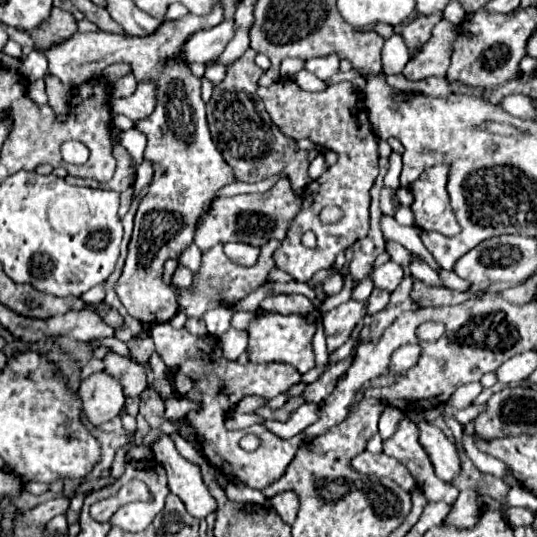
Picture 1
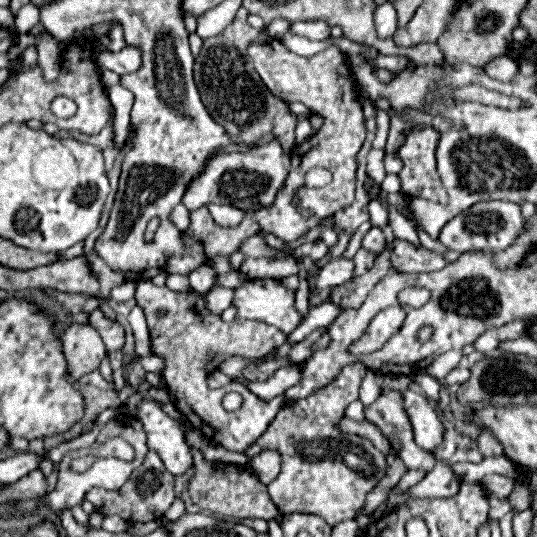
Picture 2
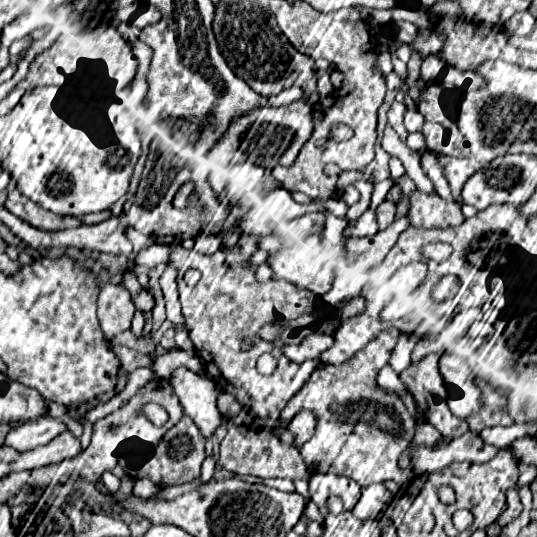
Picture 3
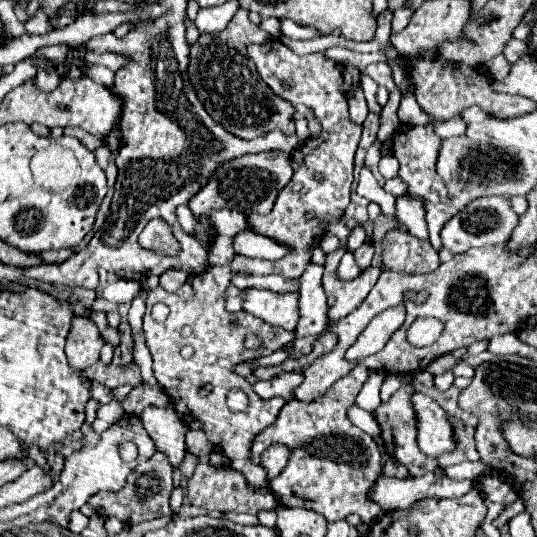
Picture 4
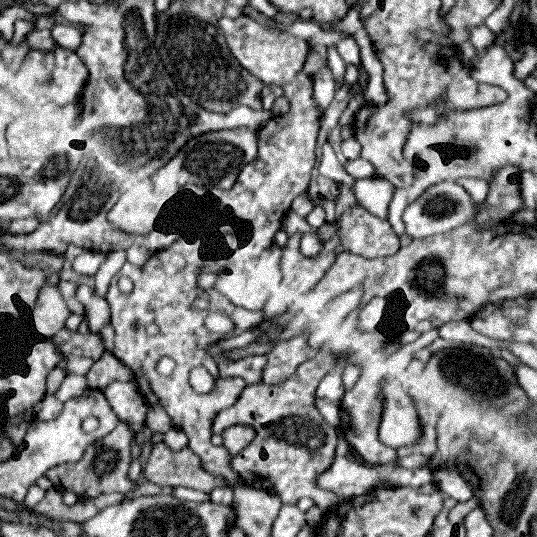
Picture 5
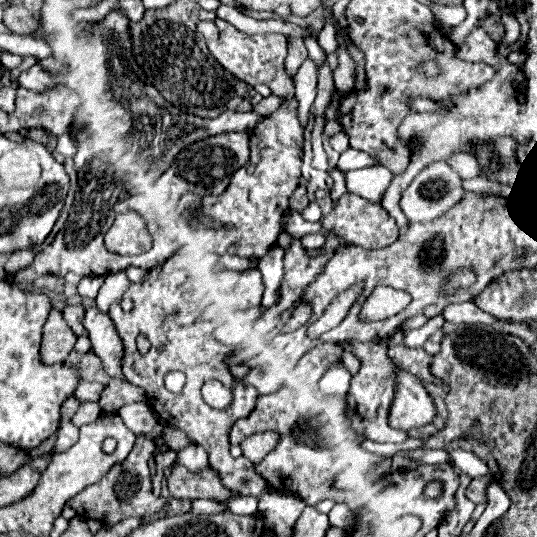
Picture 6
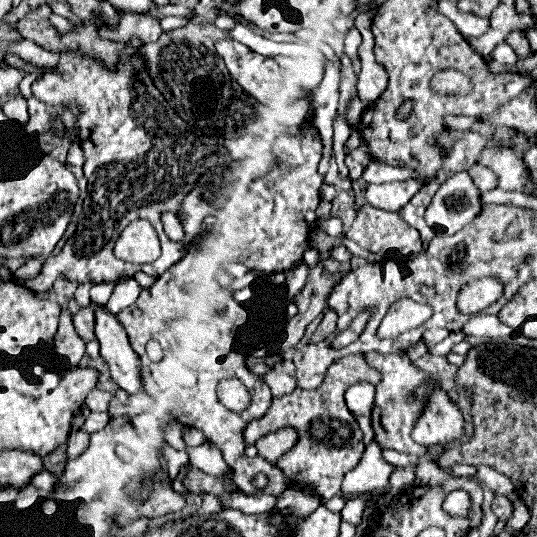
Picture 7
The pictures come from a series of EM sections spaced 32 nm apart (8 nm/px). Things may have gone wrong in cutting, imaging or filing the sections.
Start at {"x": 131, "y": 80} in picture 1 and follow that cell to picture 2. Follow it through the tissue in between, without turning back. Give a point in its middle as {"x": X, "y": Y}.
{"x": 116, "y": 34}

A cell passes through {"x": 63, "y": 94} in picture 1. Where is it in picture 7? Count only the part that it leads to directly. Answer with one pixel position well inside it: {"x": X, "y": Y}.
{"x": 16, "y": 109}

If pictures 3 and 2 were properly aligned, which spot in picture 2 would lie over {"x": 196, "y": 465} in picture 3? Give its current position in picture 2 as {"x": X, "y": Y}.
{"x": 165, "y": 502}

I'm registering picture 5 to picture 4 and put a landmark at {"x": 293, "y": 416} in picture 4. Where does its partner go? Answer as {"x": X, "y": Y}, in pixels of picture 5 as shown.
{"x": 254, "y": 398}

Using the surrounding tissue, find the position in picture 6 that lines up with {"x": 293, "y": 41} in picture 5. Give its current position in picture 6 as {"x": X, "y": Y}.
{"x": 273, "y": 39}

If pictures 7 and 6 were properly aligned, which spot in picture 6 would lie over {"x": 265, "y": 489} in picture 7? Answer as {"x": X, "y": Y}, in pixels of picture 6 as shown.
{"x": 251, "y": 490}

